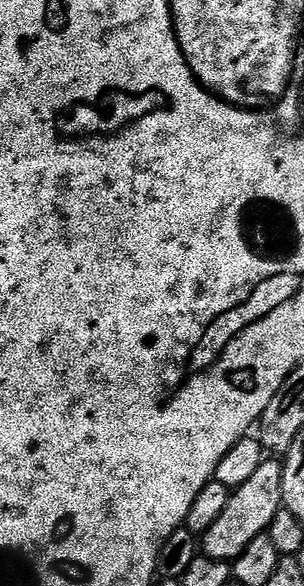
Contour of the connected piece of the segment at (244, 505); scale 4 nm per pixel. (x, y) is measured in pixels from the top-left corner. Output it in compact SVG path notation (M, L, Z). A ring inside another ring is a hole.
M265 458L256 473L242 482L229 495L226 510L218 517L218 522L210 526L210 530L202 537L202 552L207 559L235 562L254 542L254 538L265 535L274 518L282 511L284 503L284 469L276 458ZM277 460L277 461L276 461Z

